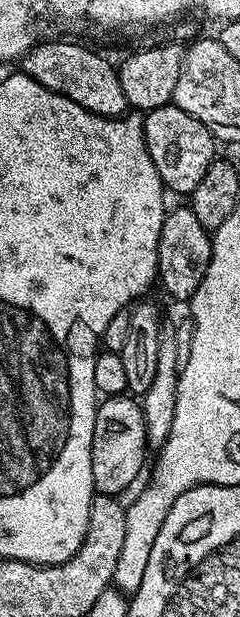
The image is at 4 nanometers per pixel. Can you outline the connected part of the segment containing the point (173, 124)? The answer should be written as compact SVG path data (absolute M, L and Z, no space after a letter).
M172 102L144 113L143 119L147 154L151 154L151 162L155 162L162 184L170 193L178 192L182 198L188 197L195 186L199 186L203 174L207 174L207 166L211 166L218 155L218 141L213 139L211 130L207 130L199 118L191 118L187 110L179 110L179 106Z

